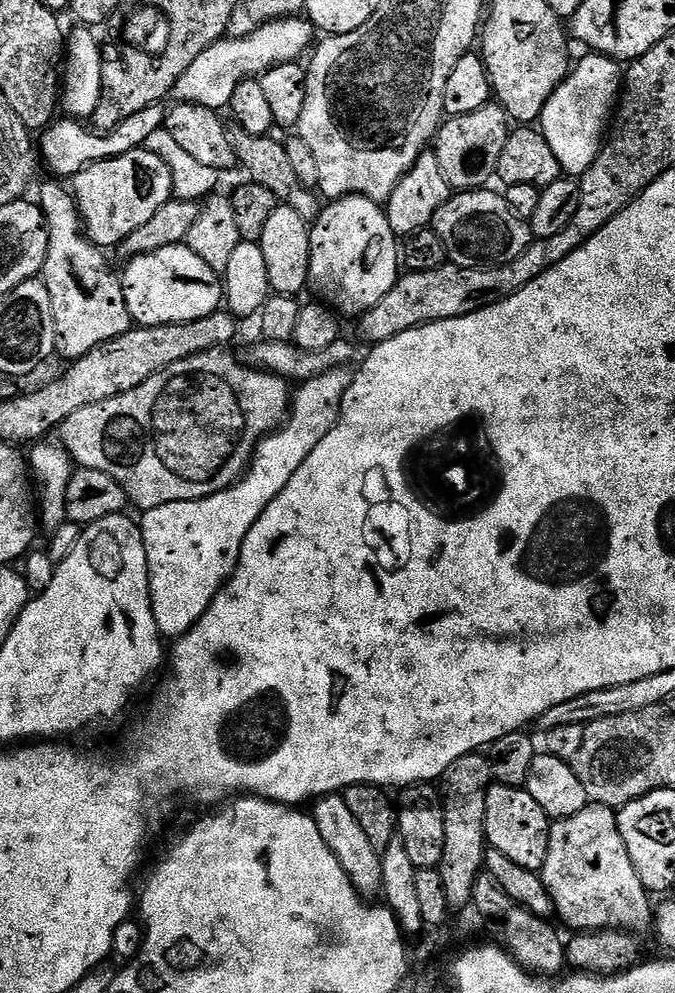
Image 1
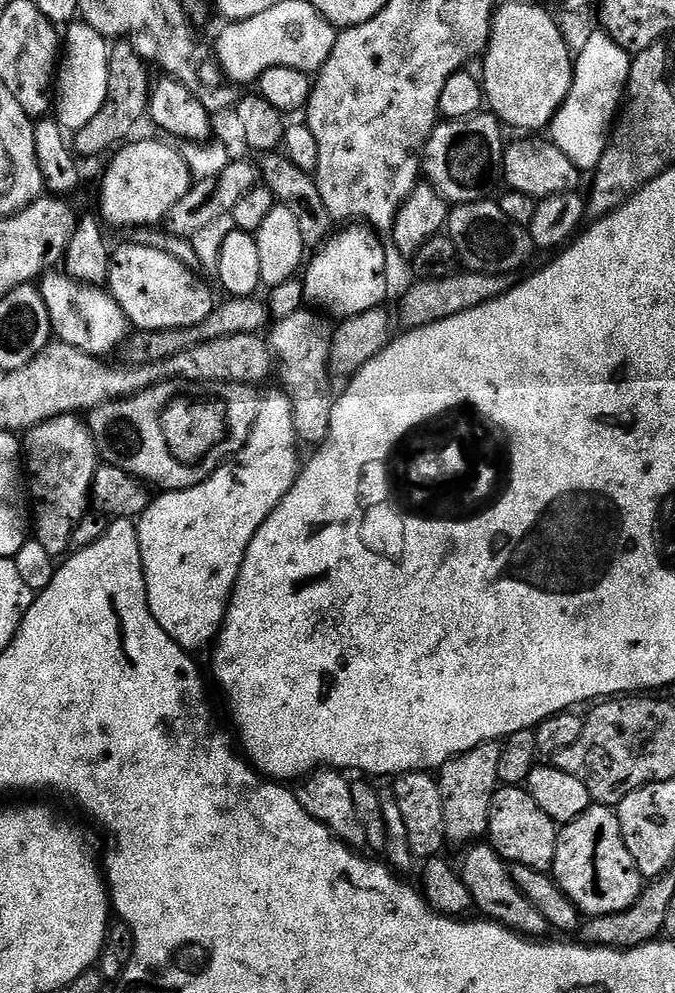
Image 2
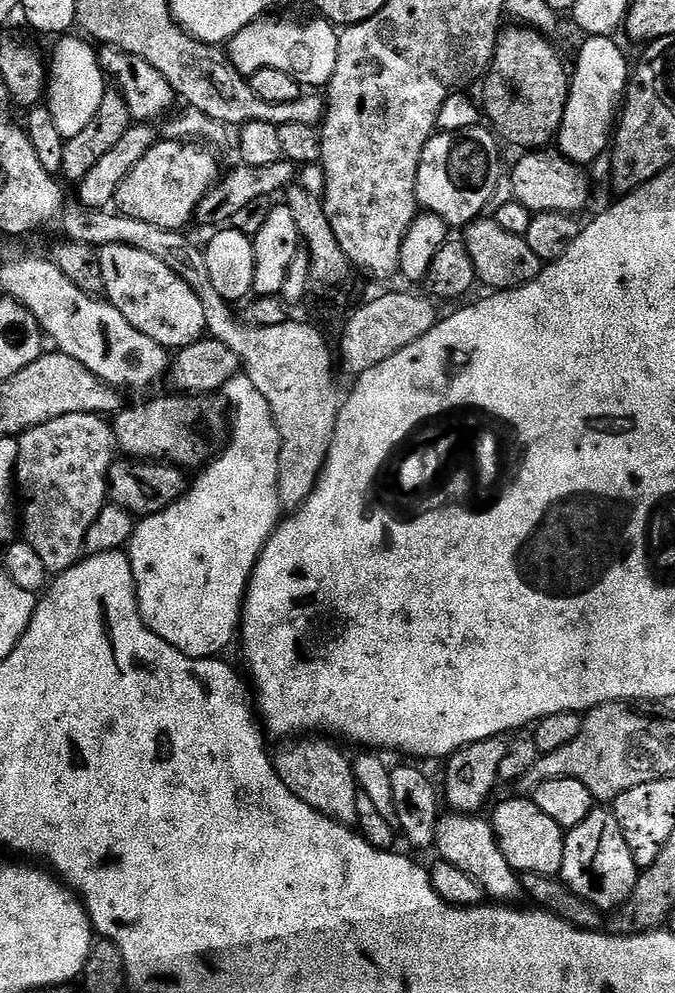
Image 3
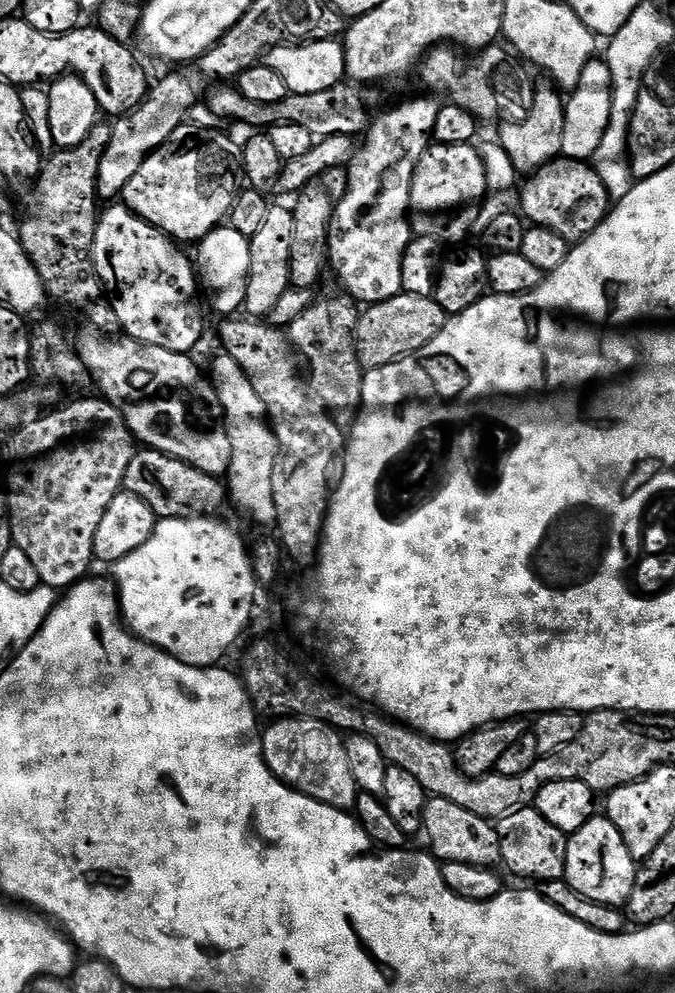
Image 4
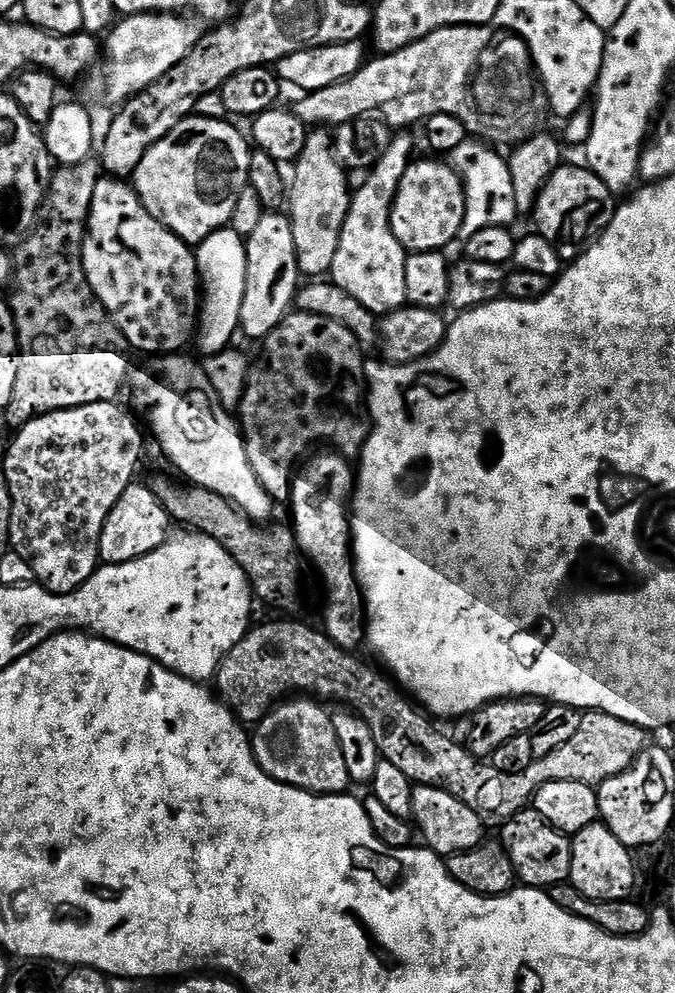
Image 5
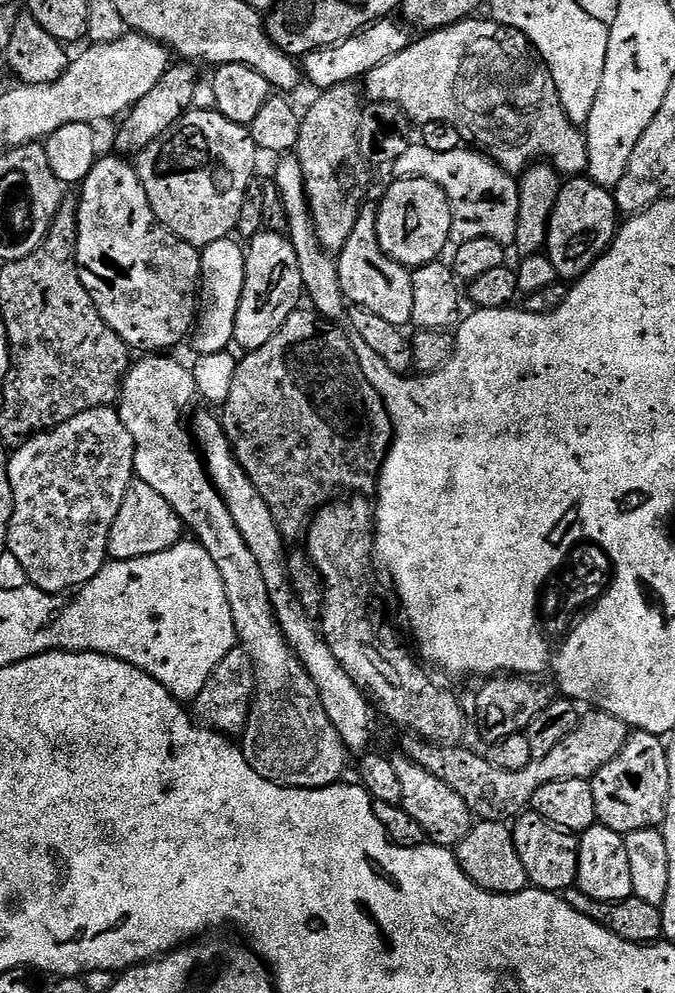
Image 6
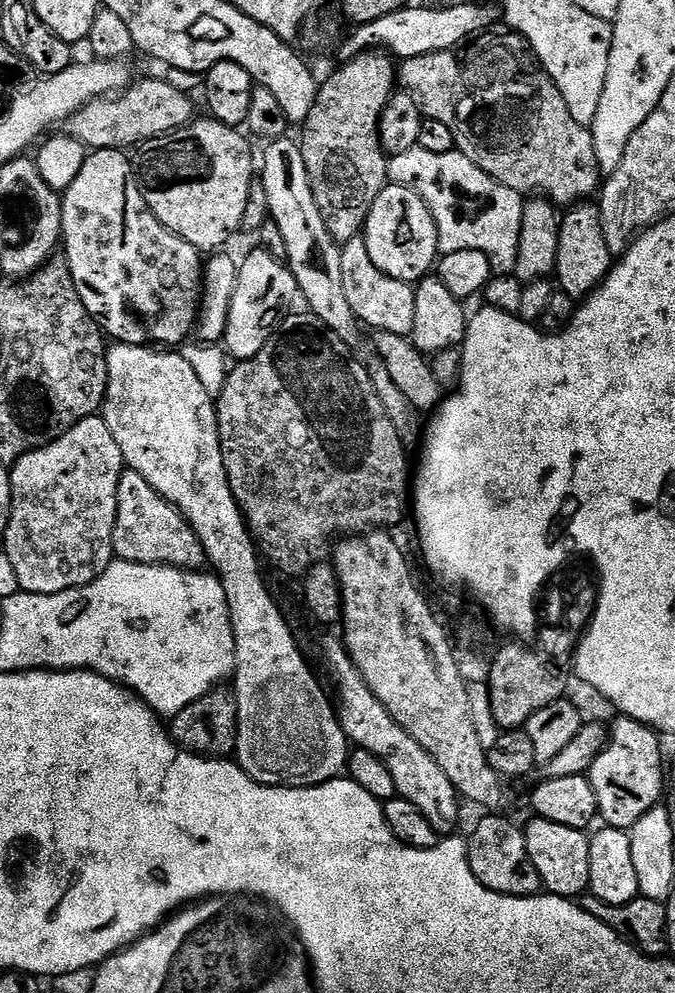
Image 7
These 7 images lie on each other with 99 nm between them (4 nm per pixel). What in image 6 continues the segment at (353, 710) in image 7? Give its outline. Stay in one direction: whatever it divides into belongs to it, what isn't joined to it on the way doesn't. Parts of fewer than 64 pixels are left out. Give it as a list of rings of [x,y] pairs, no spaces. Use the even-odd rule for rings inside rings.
[[[393,755],[391,762],[402,786],[400,807],[406,810],[406,814],[410,814],[410,818],[414,818],[414,822],[418,822],[418,826],[422,826],[425,837],[431,843],[439,848],[455,849],[456,845],[462,842],[462,838],[470,834],[474,823],[472,811],[466,806],[466,802],[462,802],[460,795],[450,790],[450,786],[446,786],[442,778],[434,778],[430,770],[422,770],[422,766],[418,766],[418,762],[414,762],[408,756]]]

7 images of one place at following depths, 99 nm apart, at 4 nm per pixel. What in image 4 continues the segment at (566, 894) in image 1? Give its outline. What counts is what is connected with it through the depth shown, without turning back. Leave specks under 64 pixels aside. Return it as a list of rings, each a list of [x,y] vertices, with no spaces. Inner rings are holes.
[[[603,815],[593,816],[586,826],[582,826],[582,830],[568,836],[564,879],[588,900],[623,909],[630,898],[630,890],[634,890],[637,867],[638,861],[630,854],[630,850],[626,850],[626,842],[622,842],[618,826],[614,826],[614,822]]]

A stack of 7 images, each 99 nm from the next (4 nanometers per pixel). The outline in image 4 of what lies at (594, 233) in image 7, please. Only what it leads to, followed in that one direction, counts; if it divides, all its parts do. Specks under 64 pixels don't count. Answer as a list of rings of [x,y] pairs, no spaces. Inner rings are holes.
[[[557,158],[549,164],[543,164],[537,172],[531,173],[525,180],[528,181],[525,184],[523,181],[518,192],[519,211],[533,225],[554,230],[554,234],[562,234],[562,238],[566,238],[569,242],[586,239],[610,211],[606,186],[602,186],[602,178],[598,178],[591,163]]]

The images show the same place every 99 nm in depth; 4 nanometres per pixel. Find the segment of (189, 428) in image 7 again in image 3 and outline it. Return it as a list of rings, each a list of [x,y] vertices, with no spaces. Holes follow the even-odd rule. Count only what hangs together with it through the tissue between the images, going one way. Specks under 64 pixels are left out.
[[[292,738],[281,743],[284,745],[274,752],[276,773],[290,794],[306,802],[306,806],[340,824],[352,826],[358,818],[358,789],[352,760],[344,757],[343,750],[335,748],[331,742],[328,738]]]

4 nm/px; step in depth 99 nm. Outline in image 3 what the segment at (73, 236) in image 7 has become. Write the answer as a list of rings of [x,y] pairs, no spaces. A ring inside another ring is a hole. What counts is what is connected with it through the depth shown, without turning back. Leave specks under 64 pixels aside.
[[[105,244],[98,255],[102,266],[103,295],[108,303],[120,311],[122,318],[134,326],[134,330],[142,330],[146,338],[154,338],[154,342],[169,350],[179,350],[205,339],[206,317],[202,315],[202,302],[198,302],[198,294],[194,294],[191,286],[182,282],[182,278],[178,278],[170,266],[158,262],[154,254],[146,254],[146,250],[138,250],[129,244]]]

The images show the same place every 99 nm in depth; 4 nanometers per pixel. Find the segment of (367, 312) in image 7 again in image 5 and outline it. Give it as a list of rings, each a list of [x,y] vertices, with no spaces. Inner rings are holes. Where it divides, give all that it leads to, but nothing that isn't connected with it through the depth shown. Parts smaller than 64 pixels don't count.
[[[396,134],[392,137],[392,145],[386,150],[386,154],[370,170],[368,181],[361,188],[357,187],[352,194],[352,205],[350,214],[346,214],[346,226],[342,226],[342,242],[338,255],[334,257],[334,266],[330,273],[331,283],[338,285],[346,294],[351,294],[353,298],[358,298],[366,310],[377,314],[387,314],[395,312],[396,309],[405,307],[408,304],[406,298],[406,262],[409,253],[394,238],[392,229],[392,207],[394,198],[398,194],[398,186],[402,182],[402,174],[406,174],[408,165],[413,163],[412,140],[408,134]]]

